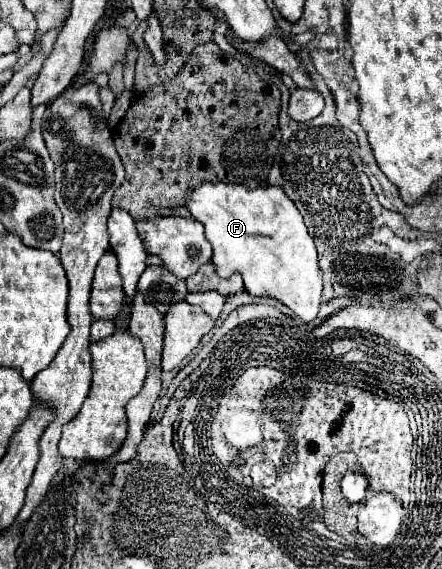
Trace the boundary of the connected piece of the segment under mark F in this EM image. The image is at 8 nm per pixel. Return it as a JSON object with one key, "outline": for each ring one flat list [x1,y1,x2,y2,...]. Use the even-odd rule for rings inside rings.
{"outline":[[203,183,199,189,193,189,193,193,189,193,187,209,197,221,205,225,207,241,213,247,211,261,223,279,239,271,243,275,245,289,251,295,267,295,281,301,303,323,311,323,317,317,321,303,321,289,323,289,323,277,317,263,317,249,313,237,309,235,303,223,299,209,279,187,259,187,249,191,241,185,231,185,231,183]]}

